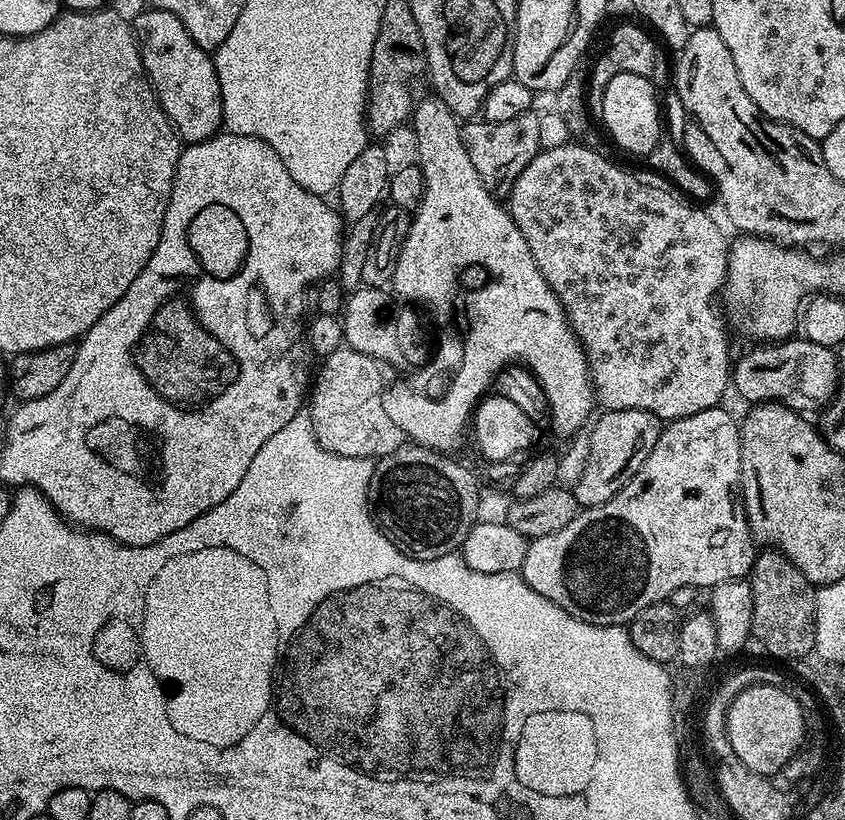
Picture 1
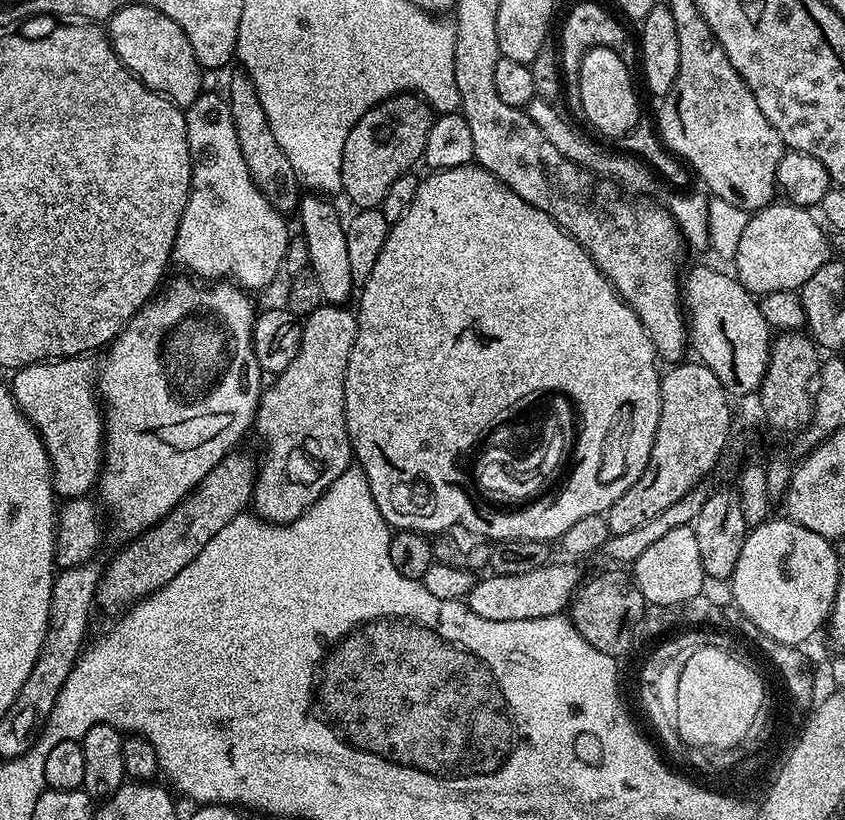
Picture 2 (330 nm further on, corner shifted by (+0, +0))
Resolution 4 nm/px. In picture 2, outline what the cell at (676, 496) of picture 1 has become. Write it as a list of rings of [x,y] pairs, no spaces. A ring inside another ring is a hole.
[[[575,563],[543,564],[538,570],[530,570],[530,574],[510,574],[477,579],[472,593],[466,597],[468,609],[478,618],[490,618],[490,622],[518,622],[530,618],[546,618],[561,615],[571,605],[574,593],[581,587],[580,572]]]

